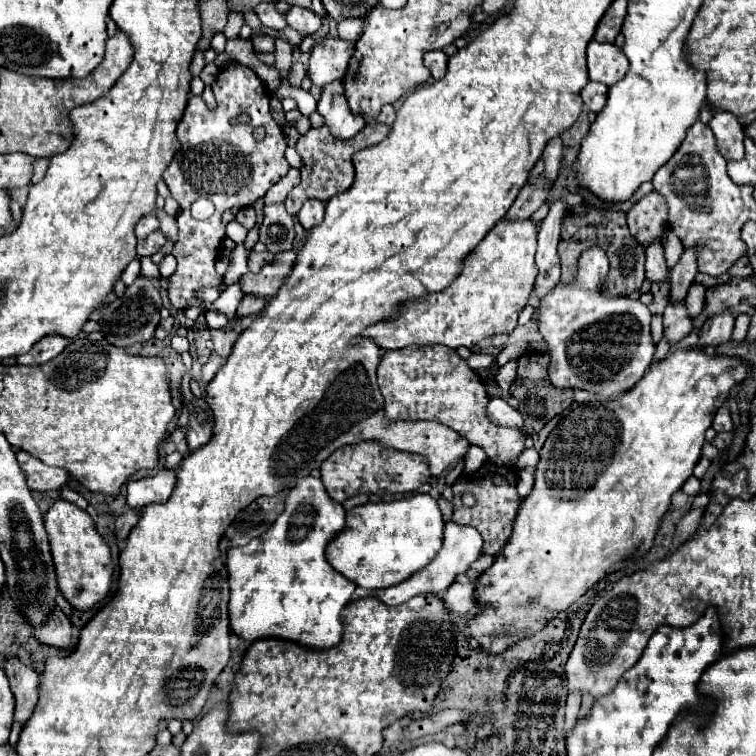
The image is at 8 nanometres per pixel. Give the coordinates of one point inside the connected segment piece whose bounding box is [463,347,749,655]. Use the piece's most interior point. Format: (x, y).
(607, 471)

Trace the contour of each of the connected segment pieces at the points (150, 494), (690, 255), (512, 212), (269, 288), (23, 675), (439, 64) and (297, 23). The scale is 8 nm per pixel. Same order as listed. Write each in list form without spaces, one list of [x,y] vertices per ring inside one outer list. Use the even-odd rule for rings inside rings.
[[[159,471],[155,477],[145,477],[127,485],[127,507],[143,509],[151,503],[165,503],[175,487],[175,471]]]
[[[685,249],[679,263],[671,269],[671,295],[669,299],[685,299],[687,289],[691,287],[697,275],[697,255],[695,249]]]
[[[541,175],[535,185],[525,185],[521,189],[519,197],[515,199],[515,203],[511,205],[511,209],[507,211],[507,215],[503,219],[505,221],[523,221],[523,219],[529,219],[531,213],[537,211],[545,203],[549,191],[551,191],[551,185],[545,185],[545,179]]]
[[[297,247],[291,251],[281,251],[275,255],[273,263],[265,265],[259,273],[247,273],[241,279],[241,289],[245,295],[255,295],[255,297],[275,297],[279,287],[285,283],[285,277],[291,273],[291,267],[295,265],[297,259]]]
[[[7,659],[5,673],[15,695],[15,721],[25,725],[39,701],[39,675],[31,667],[23,665],[19,659]]]
[[[429,51],[423,59],[423,63],[427,65],[427,69],[431,71],[433,79],[441,79],[447,71],[447,55],[443,51]]]
[[[295,5],[285,13],[285,19],[293,29],[299,31],[301,37],[315,35],[321,27],[321,17],[317,17],[313,11],[307,11],[307,9],[295,7]]]

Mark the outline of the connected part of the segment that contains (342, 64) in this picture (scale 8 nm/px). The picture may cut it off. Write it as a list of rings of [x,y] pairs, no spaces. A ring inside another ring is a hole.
[[[339,37],[323,39],[311,51],[307,75],[319,87],[343,79],[353,51],[355,51],[355,41],[345,41]]]

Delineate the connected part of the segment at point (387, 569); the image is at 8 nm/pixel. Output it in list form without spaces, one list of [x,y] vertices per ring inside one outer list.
[[[429,495],[407,499],[368,502],[347,511],[347,523],[327,545],[329,565],[363,589],[383,589],[397,585],[423,569],[437,555],[443,543],[443,519],[437,501]]]

